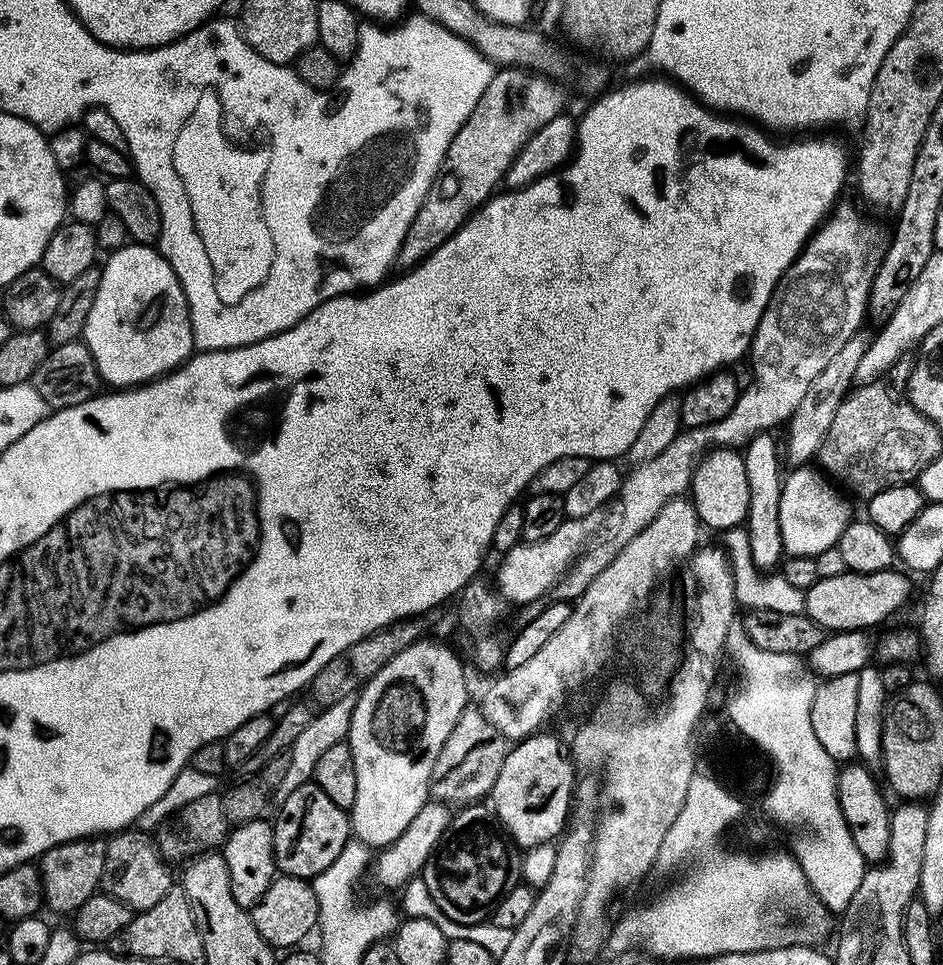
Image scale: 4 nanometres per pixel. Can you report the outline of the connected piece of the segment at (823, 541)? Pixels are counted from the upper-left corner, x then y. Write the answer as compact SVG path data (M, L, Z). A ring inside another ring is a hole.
M796 466L792 473L783 477L780 486L780 537L784 543L785 553L803 554L815 558L822 550L835 548L836 543L842 538L842 530L853 519L854 513L848 509L844 501L845 493L834 486L833 481L819 467Z

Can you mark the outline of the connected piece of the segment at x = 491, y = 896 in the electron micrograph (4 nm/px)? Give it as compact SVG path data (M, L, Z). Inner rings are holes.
M484 802L461 807L446 826L422 869L431 898L454 922L482 924L522 880L522 852L502 826L498 814Z

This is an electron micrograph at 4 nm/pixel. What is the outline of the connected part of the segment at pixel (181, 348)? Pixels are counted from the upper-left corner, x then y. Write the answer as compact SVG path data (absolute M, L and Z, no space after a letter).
M129 242L105 260L82 343L91 350L100 379L109 389L149 384L180 367L194 352L182 282L161 252L147 244Z

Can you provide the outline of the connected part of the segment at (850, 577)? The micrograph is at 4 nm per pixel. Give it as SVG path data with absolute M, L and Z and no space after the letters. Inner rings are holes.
M887 568L862 574L846 570L842 574L836 574L834 578L820 576L805 591L803 615L809 616L828 634L872 630L875 624L880 624L887 616L894 615L896 607L908 596L909 577L903 571L896 571Z

